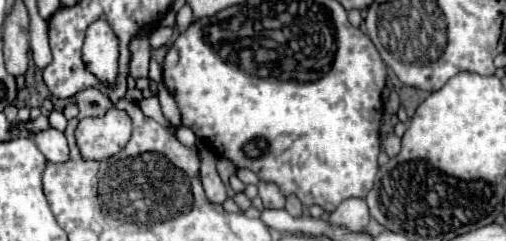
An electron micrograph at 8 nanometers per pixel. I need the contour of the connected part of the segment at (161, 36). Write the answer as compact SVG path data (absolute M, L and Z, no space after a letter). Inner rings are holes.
M159 27L159 29L151 35L151 39L149 39L151 49L161 49L165 43L171 41L171 37L173 37L173 29L171 29L171 27Z

